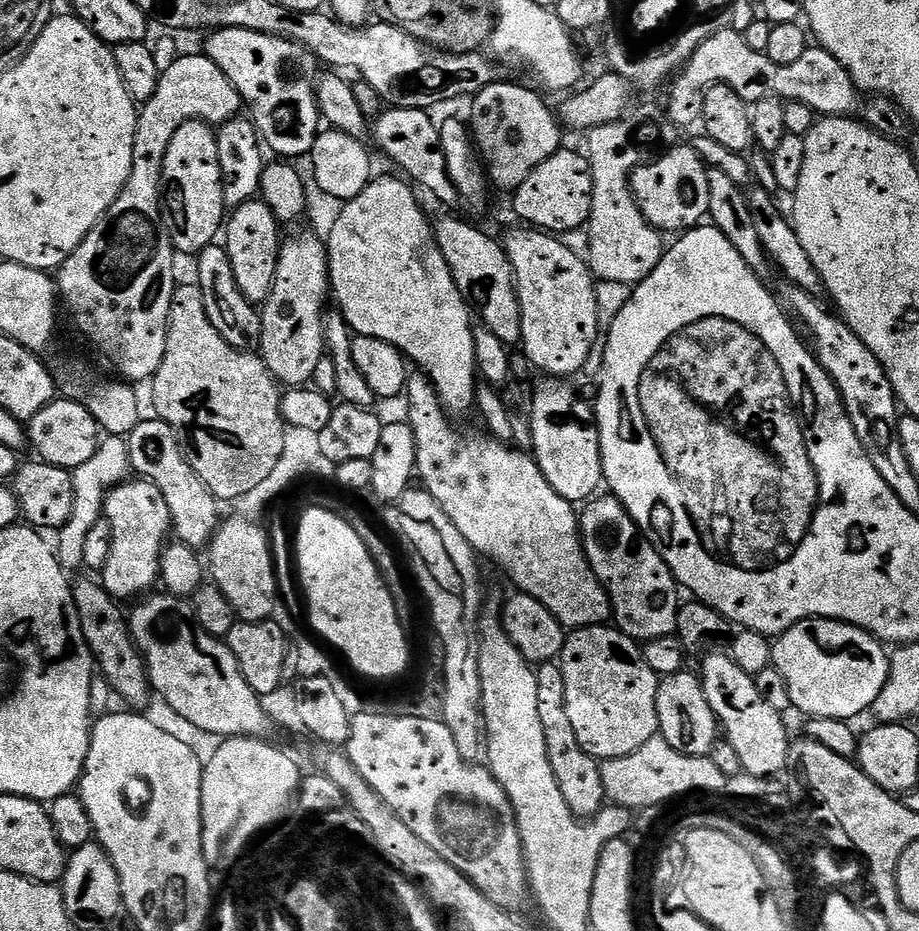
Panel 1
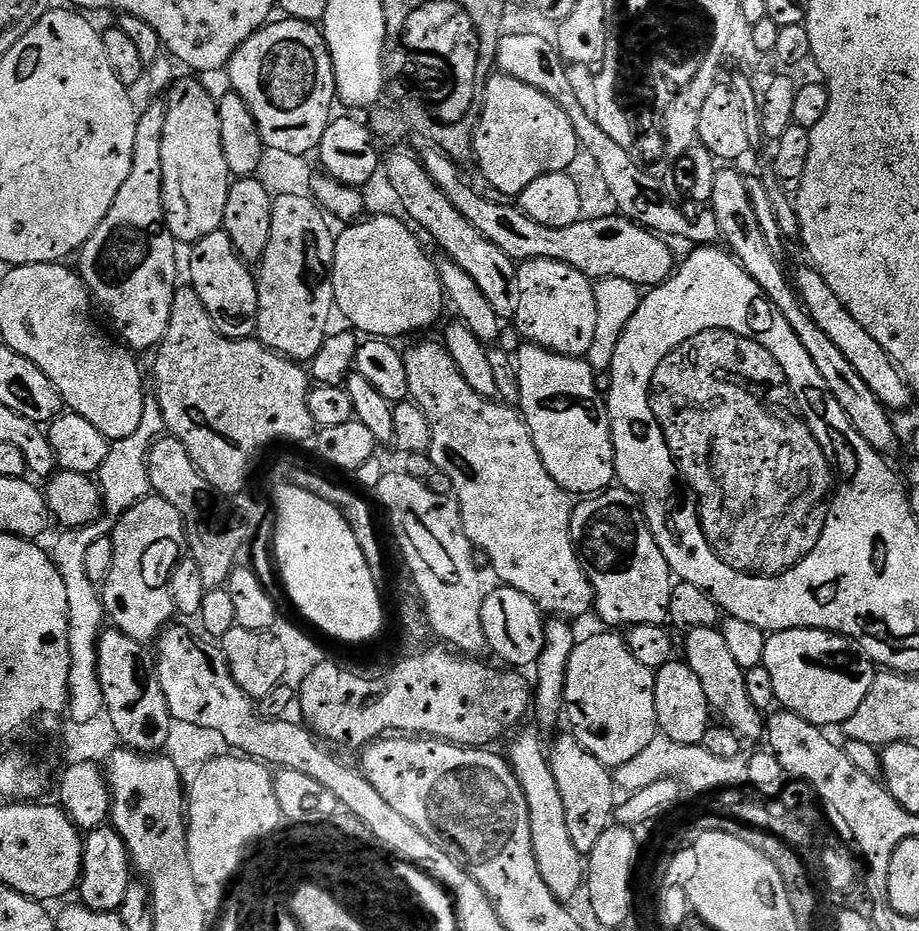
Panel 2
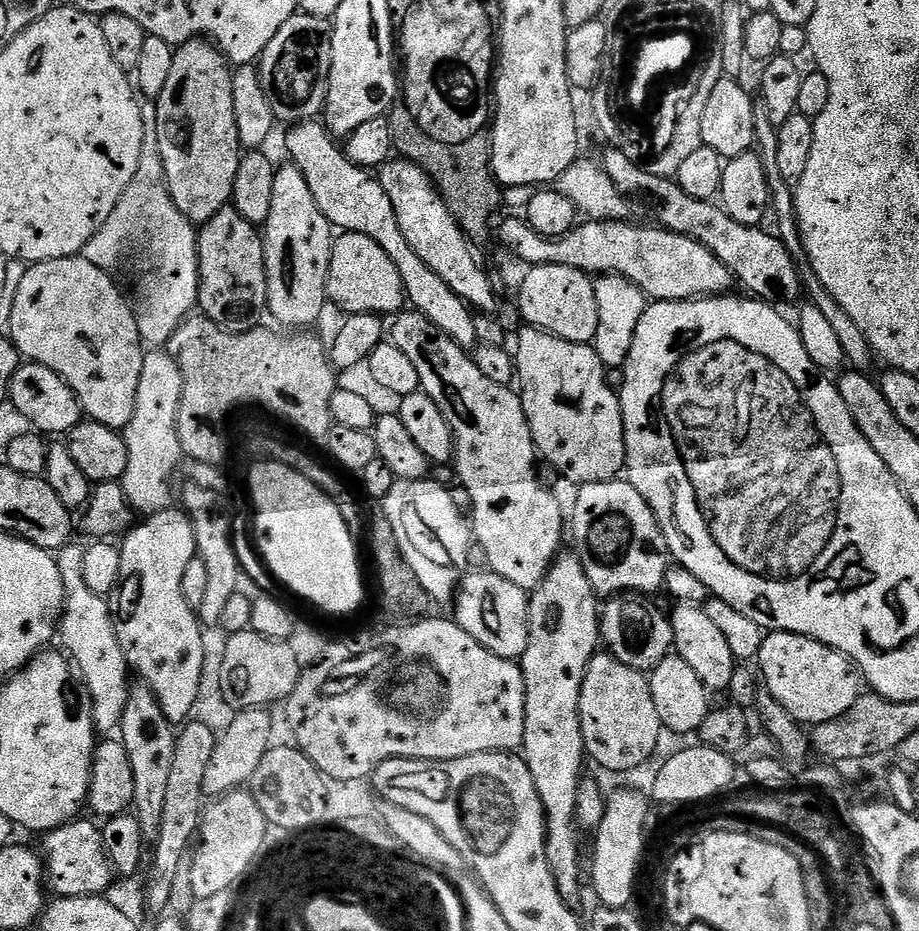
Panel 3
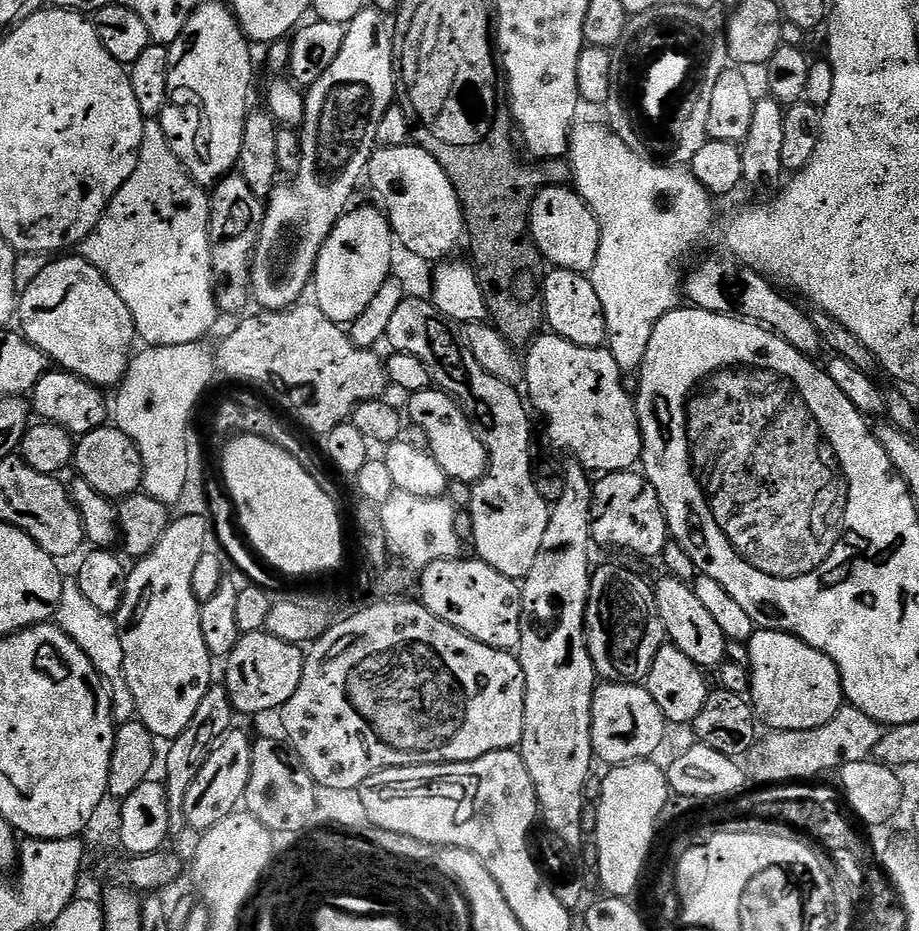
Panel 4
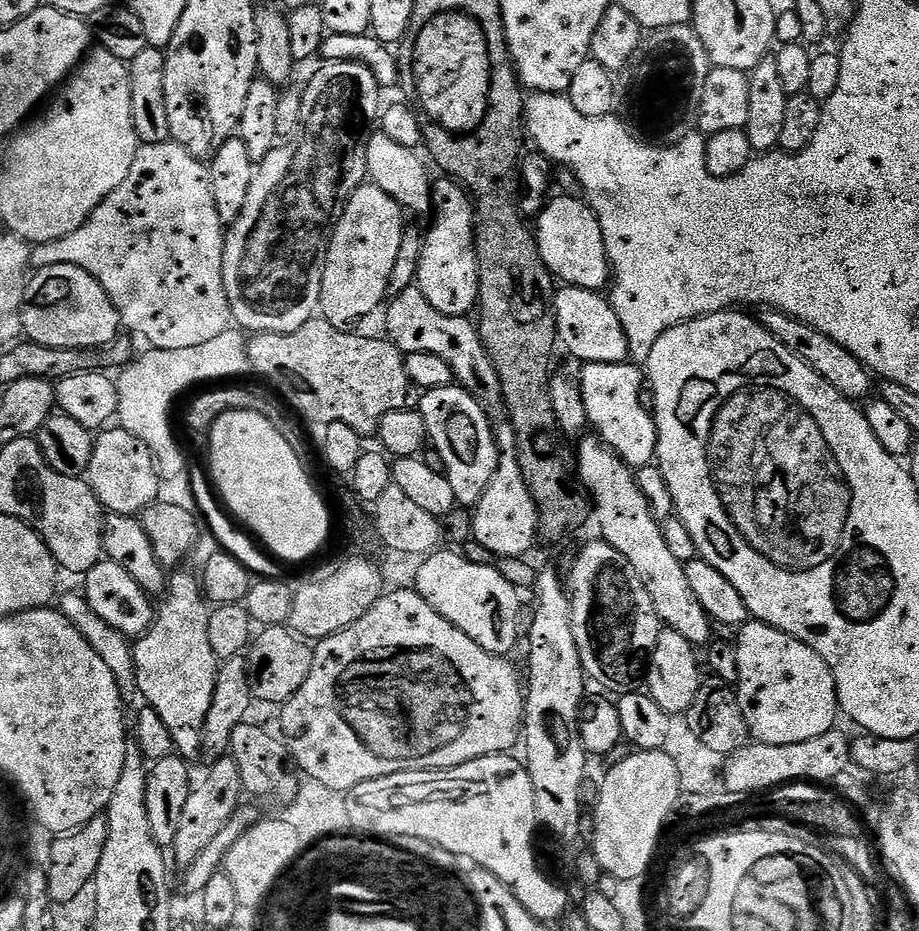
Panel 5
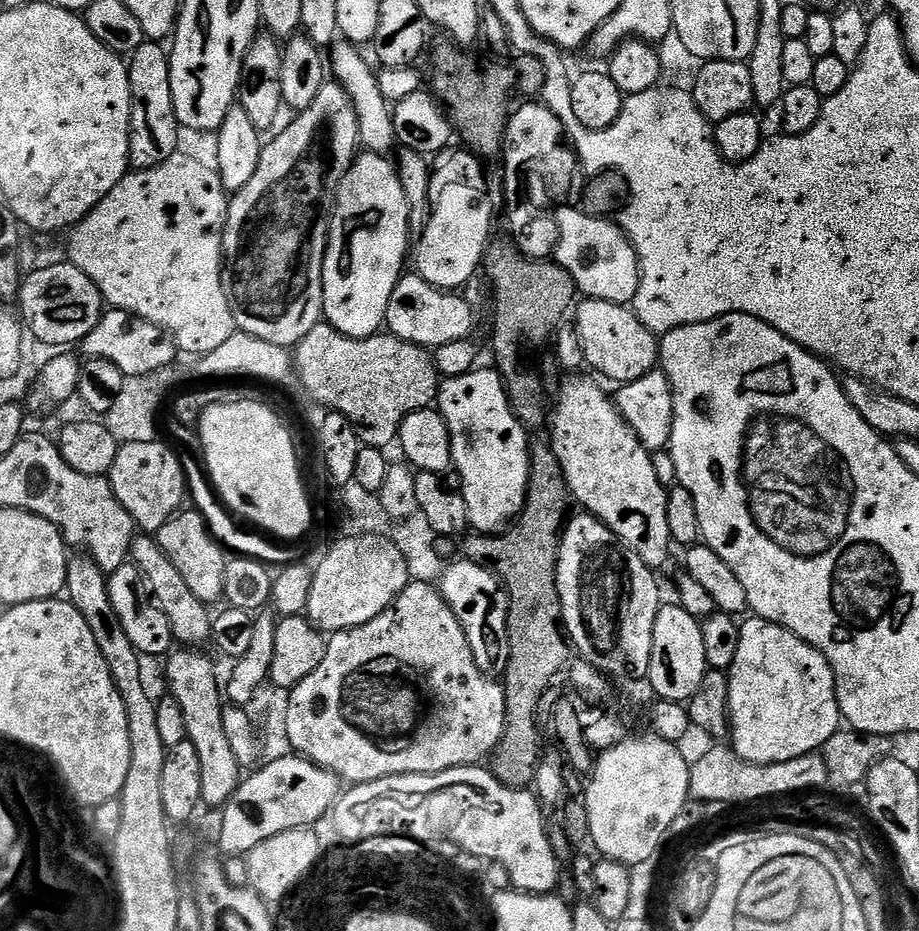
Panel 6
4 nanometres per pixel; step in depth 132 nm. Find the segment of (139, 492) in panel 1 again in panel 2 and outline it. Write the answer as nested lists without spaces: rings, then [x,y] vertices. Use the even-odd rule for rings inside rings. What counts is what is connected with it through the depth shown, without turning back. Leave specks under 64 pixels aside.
[[[149,494],[118,517],[116,529],[112,531],[111,537],[114,562],[110,566],[107,580],[102,585],[104,610],[107,619],[117,630],[140,644],[147,645],[148,640],[155,641],[173,623],[172,616],[177,615],[172,597],[172,575],[186,552],[184,519],[180,511],[170,506],[170,502],[166,502],[166,498]]]

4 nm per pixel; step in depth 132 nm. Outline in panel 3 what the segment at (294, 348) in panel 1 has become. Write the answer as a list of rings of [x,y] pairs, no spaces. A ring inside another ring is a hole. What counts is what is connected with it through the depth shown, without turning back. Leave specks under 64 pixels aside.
[[[287,162],[275,174],[270,215],[262,228],[264,269],[267,276],[267,311],[290,330],[312,325],[328,304],[329,264],[334,229],[318,209],[314,196],[296,166]]]

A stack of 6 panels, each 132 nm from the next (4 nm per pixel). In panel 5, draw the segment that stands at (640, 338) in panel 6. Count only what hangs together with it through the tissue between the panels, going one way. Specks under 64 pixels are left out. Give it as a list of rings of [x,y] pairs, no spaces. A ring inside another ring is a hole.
[[[564,286],[555,293],[556,334],[561,345],[568,347],[571,357],[584,364],[623,364],[629,359],[628,336],[624,333],[618,314],[612,309],[607,299],[600,297],[599,291],[590,288]]]

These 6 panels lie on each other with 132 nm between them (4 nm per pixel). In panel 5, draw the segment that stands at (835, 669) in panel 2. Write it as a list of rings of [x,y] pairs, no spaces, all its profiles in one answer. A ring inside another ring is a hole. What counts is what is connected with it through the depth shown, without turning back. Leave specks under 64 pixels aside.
[[[749,619],[739,632],[740,637],[734,640],[738,654],[738,683],[735,689],[749,737],[757,744],[794,746],[794,742],[810,742],[810,738],[822,738],[822,734],[833,731],[837,727],[838,701],[836,679],[828,663],[808,644],[758,619]]]

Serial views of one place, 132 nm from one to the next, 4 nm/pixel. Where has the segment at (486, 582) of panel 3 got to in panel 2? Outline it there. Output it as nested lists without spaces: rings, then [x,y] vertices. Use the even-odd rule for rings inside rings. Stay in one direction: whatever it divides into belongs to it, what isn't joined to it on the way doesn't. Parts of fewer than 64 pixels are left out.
[[[507,586],[496,587],[500,588],[493,592],[491,589],[482,602],[482,626],[487,647],[493,648],[508,663],[505,665],[516,670],[531,669],[544,649],[545,613],[526,594]]]

